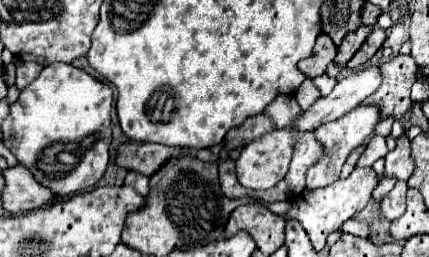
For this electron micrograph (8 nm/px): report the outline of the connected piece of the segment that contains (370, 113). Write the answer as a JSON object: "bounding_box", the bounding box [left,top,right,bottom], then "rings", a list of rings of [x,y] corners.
{"bounding_box":[307,105,379,189],"rings":[[[361,105],[361,107],[355,107],[353,111],[345,113],[341,119],[333,121],[333,123],[325,123],[325,127],[319,127],[315,131],[315,139],[323,147],[323,157],[307,169],[307,187],[317,189],[317,187],[325,187],[325,185],[337,181],[341,167],[343,167],[345,159],[349,157],[349,153],[363,143],[363,139],[375,129],[377,123],[379,123],[379,109],[373,105],[369,105],[369,107]]]}

